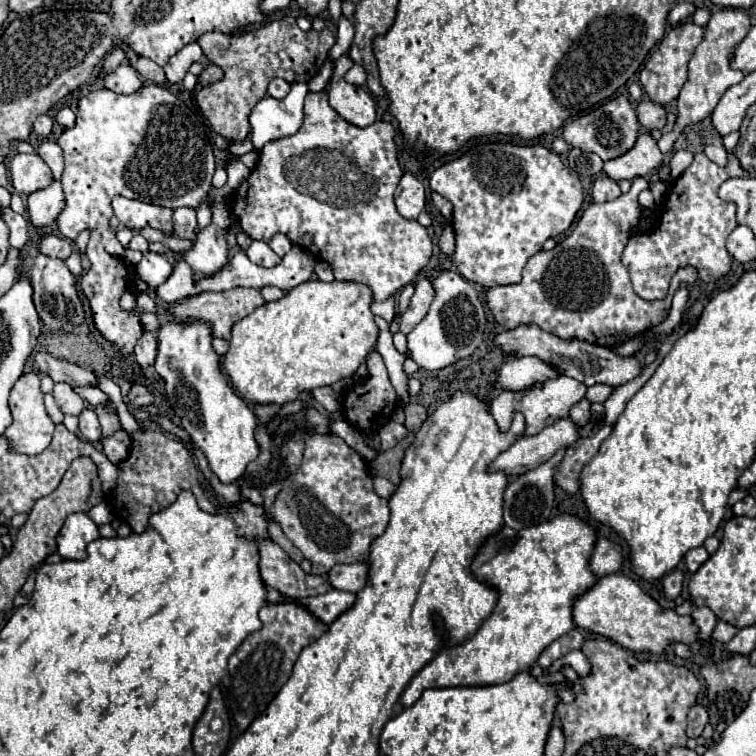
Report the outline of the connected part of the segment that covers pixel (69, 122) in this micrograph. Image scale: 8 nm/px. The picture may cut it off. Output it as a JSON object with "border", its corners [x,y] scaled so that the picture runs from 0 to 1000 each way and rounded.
{"border":[[[90,140],[79,143],[77,151],[74,151],[74,161],[77,161],[79,167],[85,167],[85,169],[95,169],[95,167],[98,167],[98,159],[101,159],[101,151],[98,151]]]}

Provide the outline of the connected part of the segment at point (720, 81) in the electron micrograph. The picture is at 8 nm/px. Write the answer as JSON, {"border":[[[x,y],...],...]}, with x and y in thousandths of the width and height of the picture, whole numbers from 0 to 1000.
{"border":[[[952,13],[947,19],[942,19],[937,34],[934,34],[934,50],[931,56],[921,63],[915,79],[913,79],[913,87],[910,87],[910,106],[905,111],[905,116],[899,119],[899,127],[894,132],[897,138],[897,153],[894,153],[894,164],[889,169],[886,177],[876,180],[870,185],[870,193],[876,201],[884,201],[892,190],[892,185],[902,177],[902,172],[913,164],[923,164],[929,161],[934,153],[942,151],[942,146],[947,143],[947,138],[952,135],[955,124],[981,108],[984,103],[984,95],[981,93],[968,93],[966,90],[966,82],[971,77],[971,63],[984,53],[984,48],[989,45],[992,40],[992,24],[981,16],[981,13]]]}

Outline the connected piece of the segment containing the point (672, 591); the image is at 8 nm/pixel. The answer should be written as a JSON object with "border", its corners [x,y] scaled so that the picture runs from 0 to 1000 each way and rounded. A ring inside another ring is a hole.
{"border":[[[889,754],[889,757],[884,757],[884,759],[878,762],[876,775],[878,775],[878,786],[881,786],[881,791],[892,794],[892,791],[899,786],[899,780],[902,780],[902,767],[905,767],[902,754]]]}

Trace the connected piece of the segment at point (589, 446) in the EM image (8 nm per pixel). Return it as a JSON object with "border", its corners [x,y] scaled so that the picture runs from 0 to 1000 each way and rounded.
{"border":[[[796,563],[786,577],[765,582],[762,593],[749,595],[749,601],[746,601],[746,606],[738,614],[735,627],[733,627],[735,640],[746,651],[759,653],[767,646],[767,624],[770,624],[770,619],[788,603],[794,587],[807,577],[807,571],[810,571],[810,563]]]}

